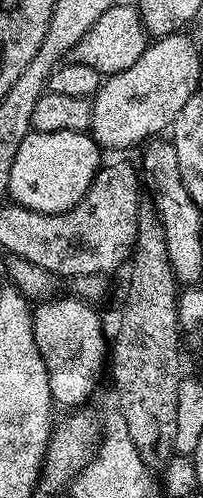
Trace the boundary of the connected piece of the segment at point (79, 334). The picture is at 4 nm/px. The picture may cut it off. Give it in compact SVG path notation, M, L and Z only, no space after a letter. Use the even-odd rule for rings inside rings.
M80 296L45 299L32 310L35 344L46 364L47 378L50 380L51 395L58 406L81 407L85 400L97 389L101 372L107 369L107 337L101 326L101 317L93 310L94 306Z

